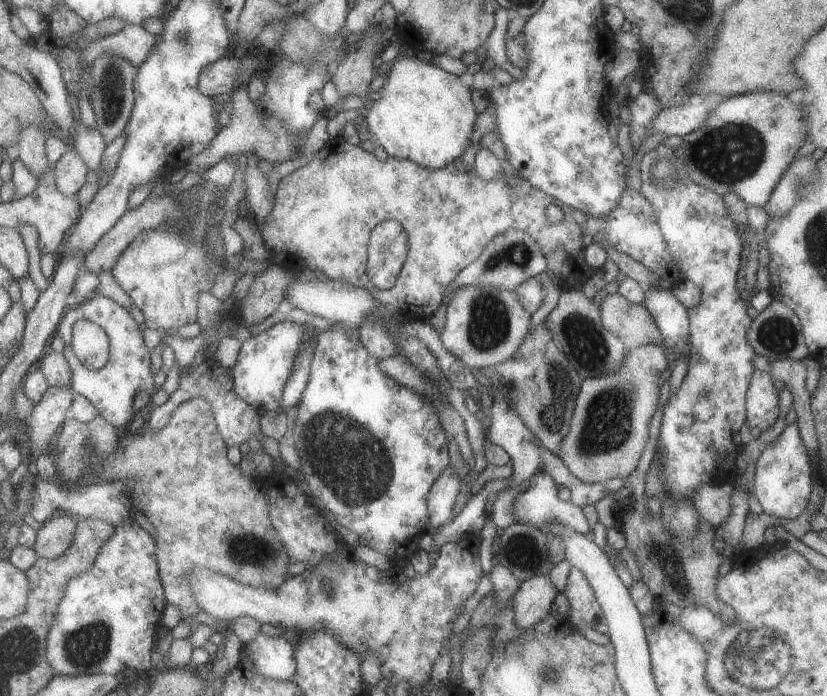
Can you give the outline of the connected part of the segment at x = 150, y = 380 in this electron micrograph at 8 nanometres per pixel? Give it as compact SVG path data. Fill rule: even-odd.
M95 296L95 298L80 305L69 307L60 322L57 334L65 342L63 354L73 369L74 382L72 386L76 394L85 395L89 400L92 400L99 410L99 415L109 419L117 428L127 426L136 415L134 409L135 394L141 390L153 393L158 388L156 376L153 376L153 370L151 370L152 349L147 348L140 324L131 316L131 312L111 298ZM81 319L96 322L110 336L111 358L107 366L102 369L91 370L87 368L74 349L72 343L74 326Z

